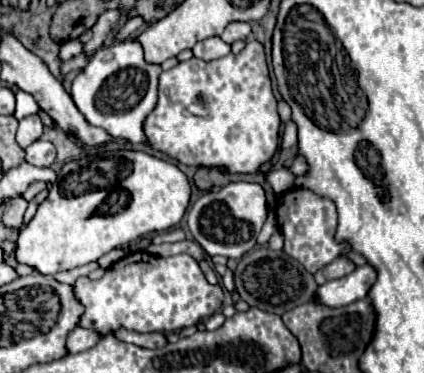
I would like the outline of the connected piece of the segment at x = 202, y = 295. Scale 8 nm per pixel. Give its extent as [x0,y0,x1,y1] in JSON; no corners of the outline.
[73,251,223,337]

